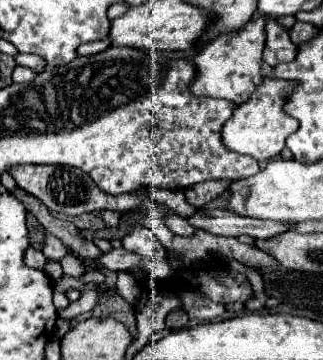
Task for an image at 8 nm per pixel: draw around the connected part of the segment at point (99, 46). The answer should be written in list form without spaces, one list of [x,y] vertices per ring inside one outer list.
[[[101,39],[101,41],[85,43],[85,45],[83,45],[83,55],[95,55],[95,53],[101,53],[101,51],[105,51],[109,45],[111,45],[109,39]]]

